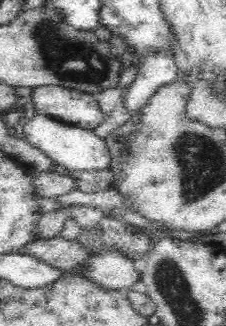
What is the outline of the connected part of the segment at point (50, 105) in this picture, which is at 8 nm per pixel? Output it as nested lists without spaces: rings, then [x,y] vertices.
[[[42,86],[34,88],[32,96],[37,114],[62,124],[82,130],[94,130],[104,121],[97,99],[92,94],[56,86]]]

